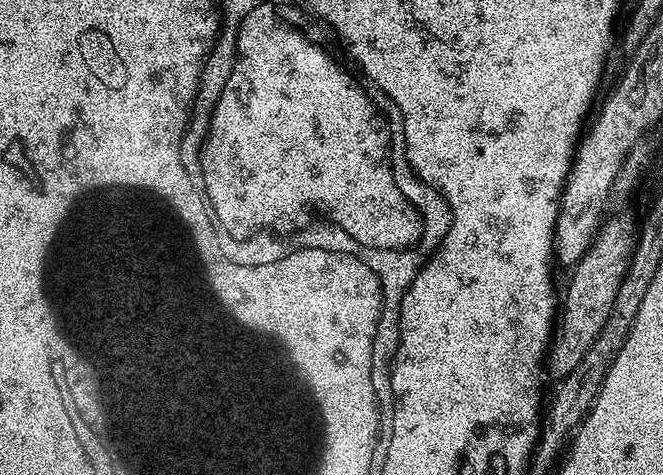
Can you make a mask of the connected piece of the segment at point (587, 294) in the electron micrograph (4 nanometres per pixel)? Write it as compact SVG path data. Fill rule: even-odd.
M630 213L611 216L601 225L596 233L593 244L588 248L579 262L573 267L572 278L568 284L566 300L562 302L563 310L560 314L556 339L549 347L546 366L549 373L556 380L567 377L574 367L582 362L586 351L594 344L602 332L610 311L613 310L618 289L625 278L629 260L636 246L638 224L634 222ZM564 306L566 310L564 311Z

